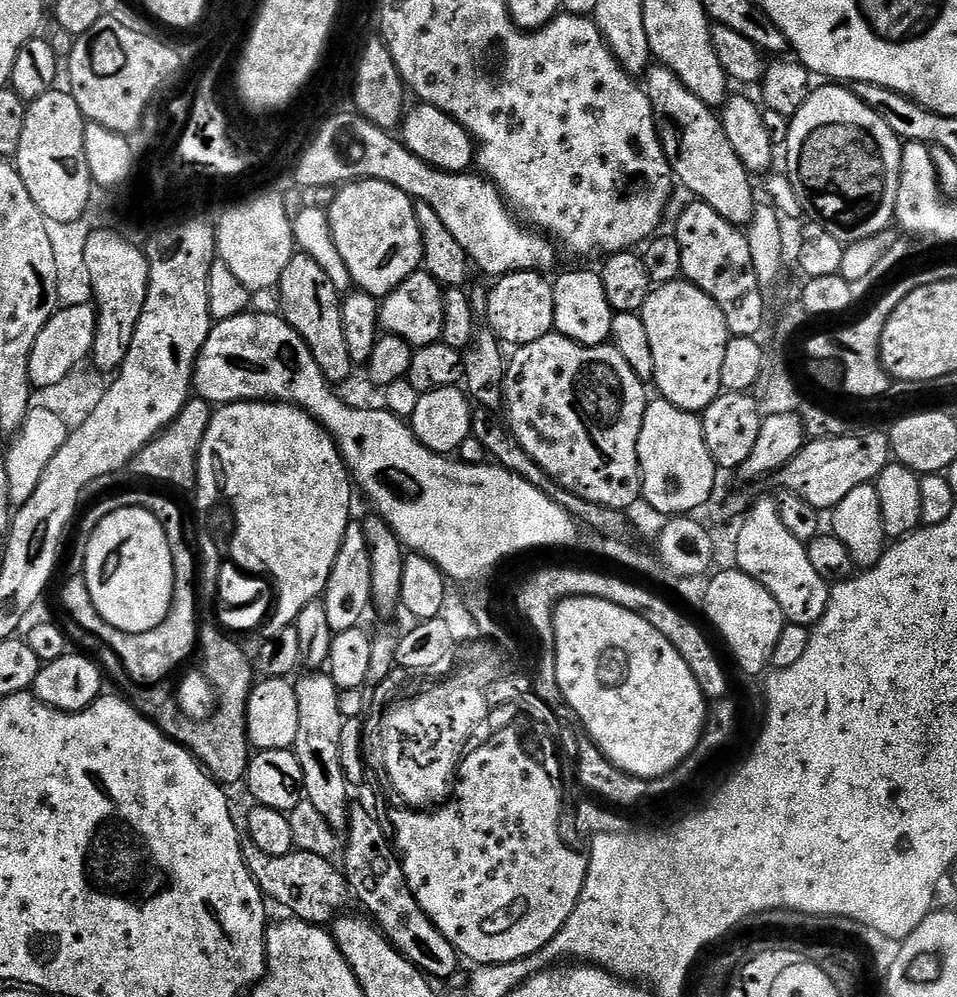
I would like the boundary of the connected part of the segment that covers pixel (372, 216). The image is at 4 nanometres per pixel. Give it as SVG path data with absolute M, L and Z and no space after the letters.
M358 180L350 184L345 184L339 189L340 192L332 200L332 205L327 205L326 211L329 218L330 230L333 232L334 245L342 254L342 259L346 262L346 267L350 272L350 278L353 285L359 291L370 294L377 298L389 296L395 288L402 286L402 282L406 282L406 278L410 278L410 274L421 271L424 263L424 247L422 246L422 234L418 226L418 218L416 217L416 204L412 197L407 196L402 190L398 190L398 186L390 186L390 182L382 182L381 180Z

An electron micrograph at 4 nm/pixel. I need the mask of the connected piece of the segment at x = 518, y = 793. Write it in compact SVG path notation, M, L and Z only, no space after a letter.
M503 734L496 736L489 747L475 752L475 755L463 764L464 781L460 783L460 797L456 804L444 808L444 812L436 812L436 816L408 816L408 812L399 812L396 821L390 825L391 835L394 837L394 848L404 865L404 877L410 890L416 896L418 906L434 922L437 930L445 936L460 953L465 961L473 960L473 965L505 964L515 960L525 960L540 952L562 930L566 918L574 914L574 906L578 906L578 898L582 894L582 886L586 882L588 862L585 853L575 852L570 845L564 844L562 829L556 824L556 788L548 784L548 775L543 763L533 754L526 754L522 750L521 739L518 734Z

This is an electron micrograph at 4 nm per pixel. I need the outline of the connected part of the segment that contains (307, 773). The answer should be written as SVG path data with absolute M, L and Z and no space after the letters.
M327 674L304 675L308 676L295 681L298 698L298 738L294 745L298 766L302 766L304 795L310 802L314 802L318 814L322 814L326 822L330 822L333 830L338 834L344 834L348 830L350 785L344 777L340 753L342 726L345 722L342 710L338 710L341 689L336 687L336 683Z

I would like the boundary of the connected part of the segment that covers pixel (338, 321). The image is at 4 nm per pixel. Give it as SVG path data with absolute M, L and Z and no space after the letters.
M303 254L290 258L286 270L282 272L279 292L279 315L300 335L302 342L310 346L310 354L314 354L318 370L322 370L322 374L334 386L340 386L354 371L350 350L346 350L346 330L342 326L341 293L336 292L321 266Z

